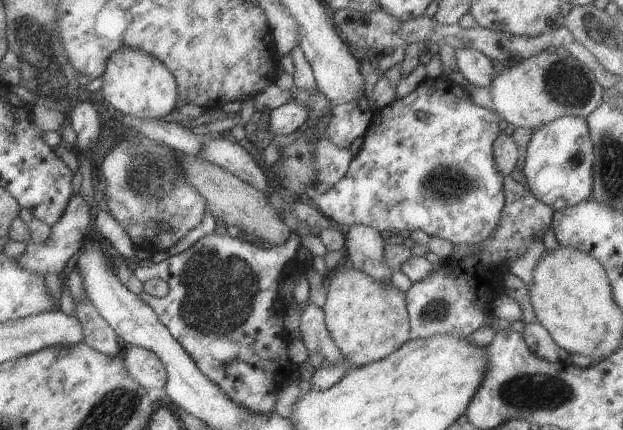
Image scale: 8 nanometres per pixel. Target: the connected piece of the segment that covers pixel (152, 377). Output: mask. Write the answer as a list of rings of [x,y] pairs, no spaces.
[[[132,346],[128,348],[128,352],[124,352],[122,356],[126,370],[130,372],[130,376],[146,390],[162,390],[166,386],[168,380],[168,372],[162,364],[162,360],[146,350],[146,348],[138,348]]]

